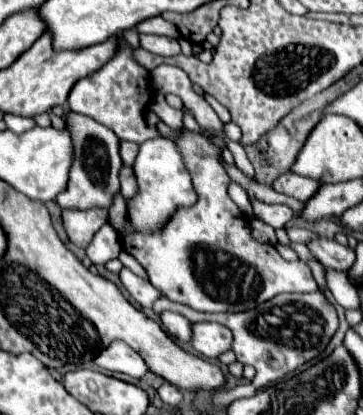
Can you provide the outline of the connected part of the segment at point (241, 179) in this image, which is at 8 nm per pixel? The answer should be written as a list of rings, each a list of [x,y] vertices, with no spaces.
[[[221,159],[221,162],[231,177],[231,180],[240,184],[251,200],[257,198],[265,203],[285,203],[291,207],[297,215],[303,213],[303,207],[305,207],[303,201],[297,201],[297,199],[280,194],[271,186],[268,187],[267,185],[257,183],[255,180],[244,175],[235,165],[228,165],[223,159]]]

